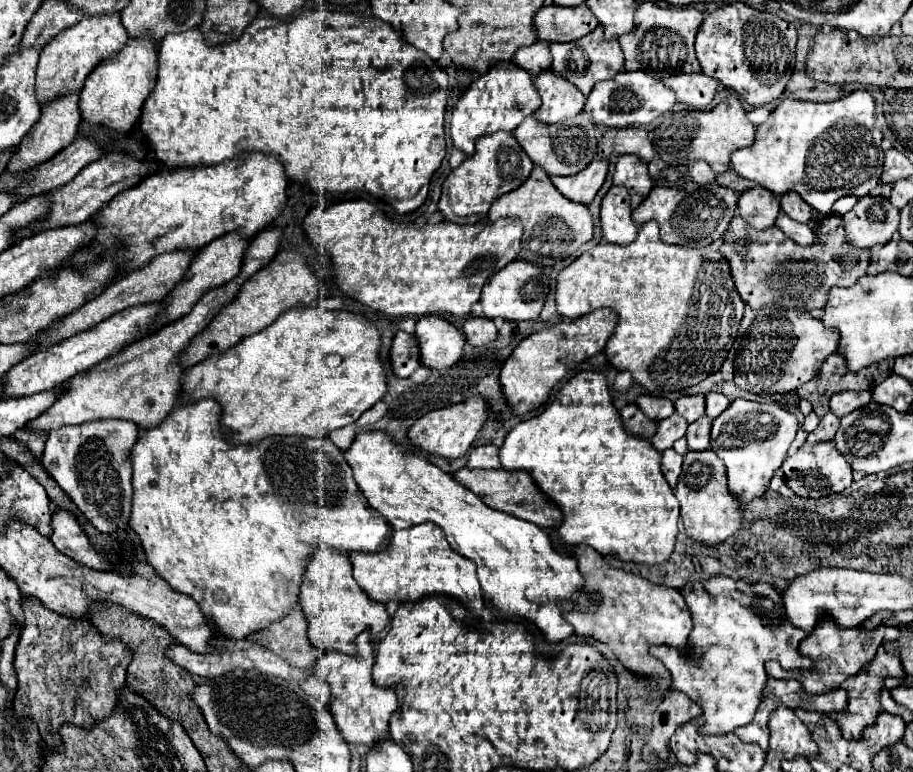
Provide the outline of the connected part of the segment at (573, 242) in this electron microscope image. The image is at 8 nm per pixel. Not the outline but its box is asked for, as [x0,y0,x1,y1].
[488,167,594,267]

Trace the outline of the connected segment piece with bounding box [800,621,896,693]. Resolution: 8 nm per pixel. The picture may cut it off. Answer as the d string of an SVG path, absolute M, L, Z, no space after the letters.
M822 621L822 625L818 625L818 629L814 629L814 635L808 635L802 645L800 645L800 653L810 657L812 661L816 661L814 671L808 671L808 677L802 677L802 685L808 693L830 693L834 689L840 687L840 683L852 675L856 675L858 671L862 671L864 667L868 667L876 655L876 649L880 645L884 645L884 641L894 639L894 627L890 627L892 631L886 633L866 633L862 629L838 629L838 625L830 625L830 621Z

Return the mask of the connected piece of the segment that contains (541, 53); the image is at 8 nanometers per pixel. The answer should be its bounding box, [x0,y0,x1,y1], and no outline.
[514,41,552,77]

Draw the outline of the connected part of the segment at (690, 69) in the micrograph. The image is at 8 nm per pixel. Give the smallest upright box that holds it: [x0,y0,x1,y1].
[618,3,704,79]

